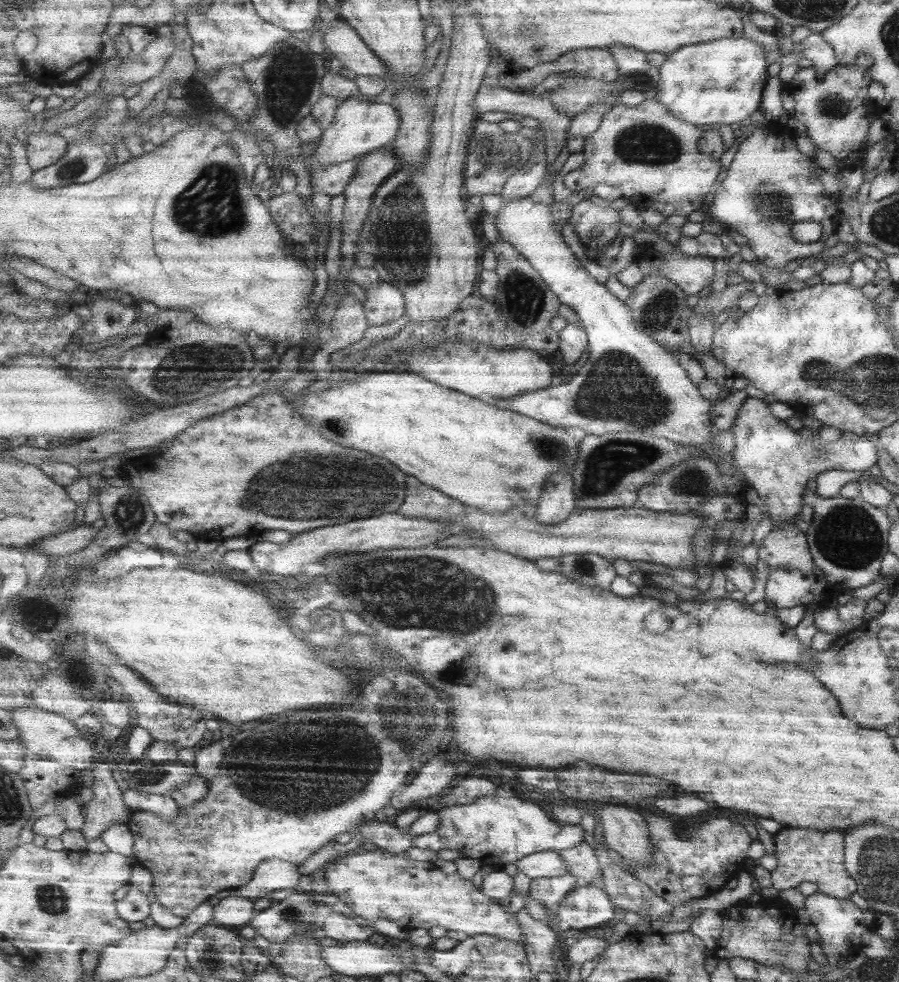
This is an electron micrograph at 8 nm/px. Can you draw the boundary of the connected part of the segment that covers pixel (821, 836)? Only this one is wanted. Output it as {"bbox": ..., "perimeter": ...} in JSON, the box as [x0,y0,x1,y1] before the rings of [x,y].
{"bbox":[771,827,856,899],"perimeter":[[[783,827],[774,838],[777,868],[771,872],[771,881],[777,891],[787,892],[787,889],[795,889],[800,882],[813,882],[817,892],[833,899],[849,899],[856,892],[856,882],[844,869],[843,832]]]}

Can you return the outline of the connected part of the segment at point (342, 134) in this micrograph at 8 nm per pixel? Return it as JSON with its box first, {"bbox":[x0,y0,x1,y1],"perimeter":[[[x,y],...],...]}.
{"bbox":[306,98,402,170],"perimeter":[[[350,98],[342,102],[333,124],[324,129],[320,143],[316,146],[312,157],[306,162],[308,170],[315,170],[319,166],[341,164],[362,155],[388,146],[400,134],[402,118],[399,110],[393,103],[369,103]]]}

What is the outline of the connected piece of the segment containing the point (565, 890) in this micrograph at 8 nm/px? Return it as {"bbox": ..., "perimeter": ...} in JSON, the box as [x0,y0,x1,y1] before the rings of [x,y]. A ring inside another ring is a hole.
{"bbox":[528,873,578,913],"perimeter":[[[571,873],[555,878],[531,880],[528,894],[548,910],[557,913],[561,902],[578,886],[578,879]]]}

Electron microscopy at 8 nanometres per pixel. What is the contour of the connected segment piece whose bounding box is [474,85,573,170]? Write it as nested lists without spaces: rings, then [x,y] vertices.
[[[482,86],[477,93],[474,109],[476,114],[485,114],[485,112],[511,112],[511,114],[520,114],[521,116],[530,116],[539,122],[539,128],[545,132],[545,148],[548,170],[551,170],[553,162],[559,158],[563,146],[568,142],[568,128],[571,124],[573,116],[563,114],[556,109],[556,106],[551,102],[550,94],[552,91],[544,92],[542,95],[536,96],[531,93],[525,94],[518,90],[511,91],[505,87],[499,86]]]

